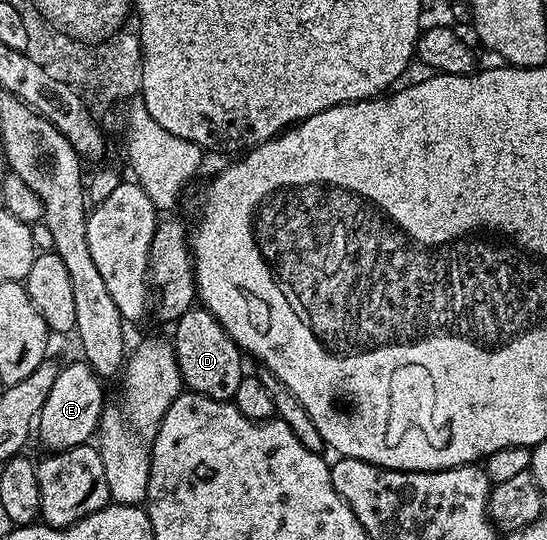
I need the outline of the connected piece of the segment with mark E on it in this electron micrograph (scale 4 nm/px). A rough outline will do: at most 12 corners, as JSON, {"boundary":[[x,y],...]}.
{"boundary":[[87,361],[57,370],[40,410],[49,452],[83,447],[106,406]]}

